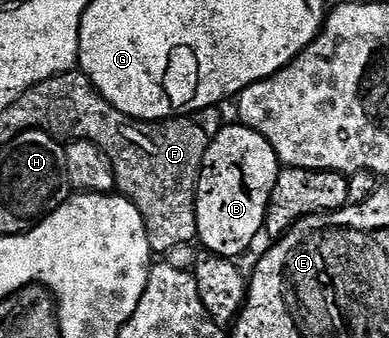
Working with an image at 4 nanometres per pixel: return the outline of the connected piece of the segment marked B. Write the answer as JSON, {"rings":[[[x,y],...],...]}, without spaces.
{"rings":[[[225,124],[216,137],[209,140],[208,150],[200,164],[200,177],[196,180],[196,236],[207,252],[234,259],[257,244],[256,236],[261,236],[264,228],[264,216],[281,168],[274,147],[270,147],[258,131],[245,125]]]}

